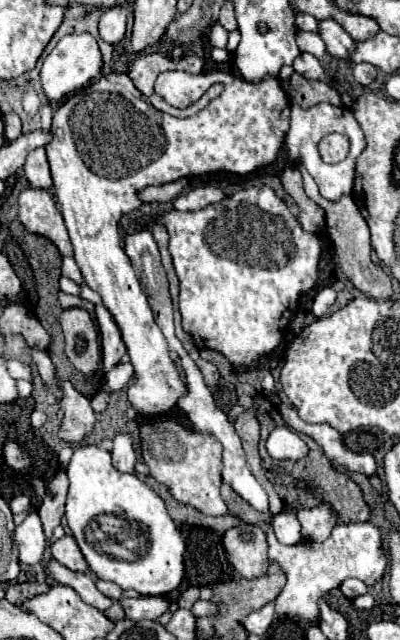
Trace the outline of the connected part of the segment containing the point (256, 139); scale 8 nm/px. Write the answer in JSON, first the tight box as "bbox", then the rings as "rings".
{"bbox":[44,71,290,415],"rings":[[[166,71],[158,75],[154,93],[158,93],[164,99],[174,99],[174,107],[188,107],[196,103],[214,83],[224,85],[222,95],[212,99],[210,105],[198,115],[178,119],[154,109],[150,99],[144,97],[134,87],[134,83],[126,73],[110,73],[108,77],[102,77],[100,81],[68,97],[54,111],[52,129],[50,129],[52,139],[44,147],[48,155],[50,171],[52,171],[54,197],[62,211],[62,217],[66,221],[66,227],[74,245],[74,259],[88,287],[102,297],[104,307],[112,313],[112,319],[116,321],[122,333],[122,341],[126,343],[130,361],[134,365],[136,381],[128,389],[128,399],[140,415],[160,415],[160,413],[172,411],[178,403],[178,397],[186,395],[186,383],[180,377],[174,361],[170,359],[166,337],[162,337],[162,329],[158,329],[154,321],[152,309],[148,305],[146,293],[142,291],[138,275],[134,273],[130,259],[124,253],[122,237],[118,231],[120,217],[126,211],[134,211],[142,205],[142,199],[138,197],[138,193],[148,185],[164,185],[180,177],[202,175],[212,171],[248,175],[254,169],[272,163],[282,147],[284,135],[288,131],[288,123],[290,123],[290,101],[286,93],[280,89],[280,81],[276,77],[266,77],[260,83],[248,83],[224,71],[212,71],[212,73],[200,73],[200,75],[192,75],[186,71]]]}

